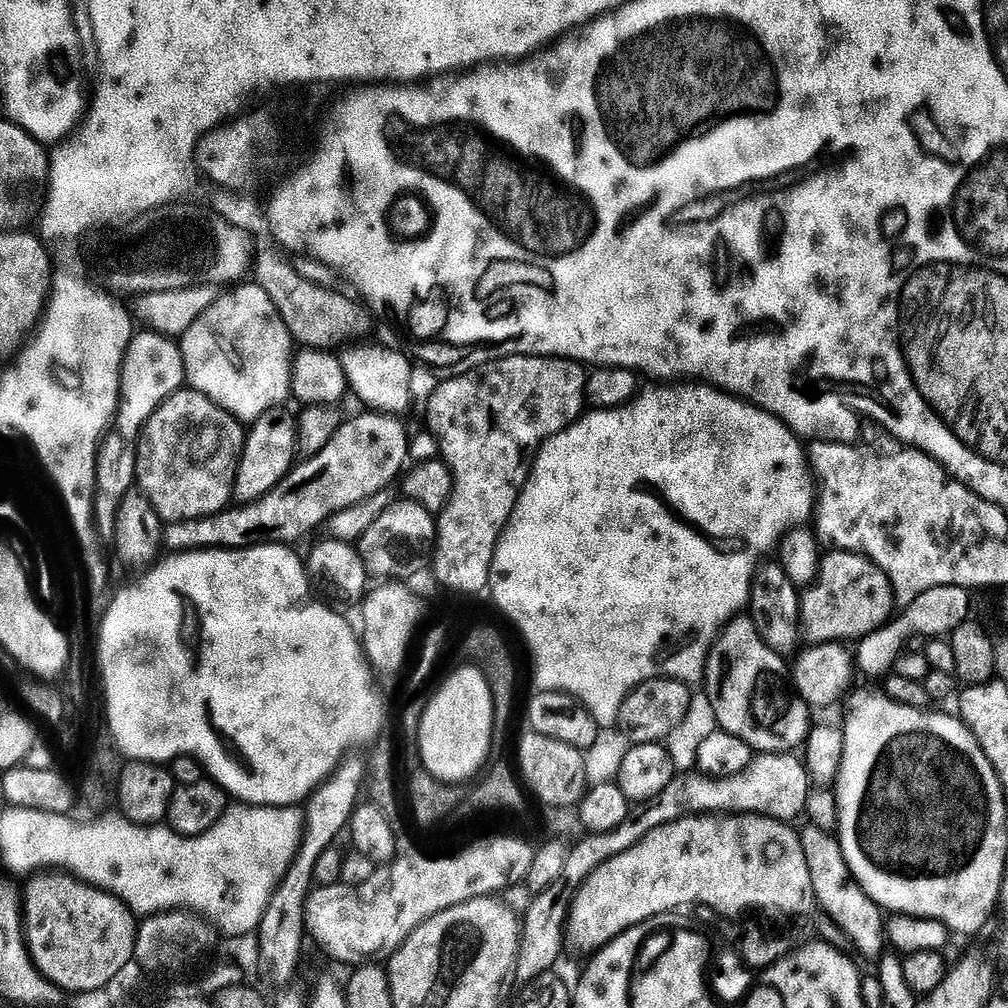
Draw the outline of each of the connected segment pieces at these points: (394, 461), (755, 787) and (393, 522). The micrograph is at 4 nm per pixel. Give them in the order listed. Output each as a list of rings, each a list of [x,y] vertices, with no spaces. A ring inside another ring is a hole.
[[[375,410],[361,411],[361,416],[345,419],[344,424],[338,430],[338,434],[334,434],[334,438],[330,438],[330,442],[326,442],[326,446],[316,456],[309,456],[303,462],[297,463],[292,471],[285,476],[282,482],[278,482],[278,486],[274,486],[265,496],[260,496],[256,500],[243,506],[229,506],[222,512],[216,513],[214,516],[203,516],[197,520],[183,520],[181,524],[165,523],[162,528],[162,544],[167,551],[172,554],[182,552],[194,552],[197,550],[235,550],[237,548],[251,548],[261,544],[282,544],[285,546],[295,545],[295,540],[303,538],[307,532],[315,530],[319,524],[327,525],[333,516],[338,515],[342,510],[346,510],[350,506],[354,506],[358,502],[362,502],[366,498],[370,498],[374,494],[385,491],[389,487],[388,483],[399,474],[405,471],[404,463],[408,460],[408,432],[404,429],[404,424],[399,415],[389,414],[387,412],[378,412]]]
[[[795,751],[761,752],[753,755],[750,766],[738,776],[713,778],[705,776],[699,770],[681,771],[654,799],[643,805],[641,812],[629,811],[626,822],[612,832],[593,832],[585,835],[581,844],[571,847],[568,860],[565,862],[563,883],[572,890],[579,890],[588,876],[598,870],[606,861],[630,850],[650,830],[666,826],[683,816],[693,814],[751,814],[769,816],[771,820],[796,822],[799,816],[805,815],[810,777],[808,766]]]
[[[407,498],[397,499],[376,519],[374,526],[366,530],[358,539],[358,551],[364,571],[369,577],[404,578],[412,576],[420,567],[429,563],[436,542],[437,517],[427,512],[418,502]]]

